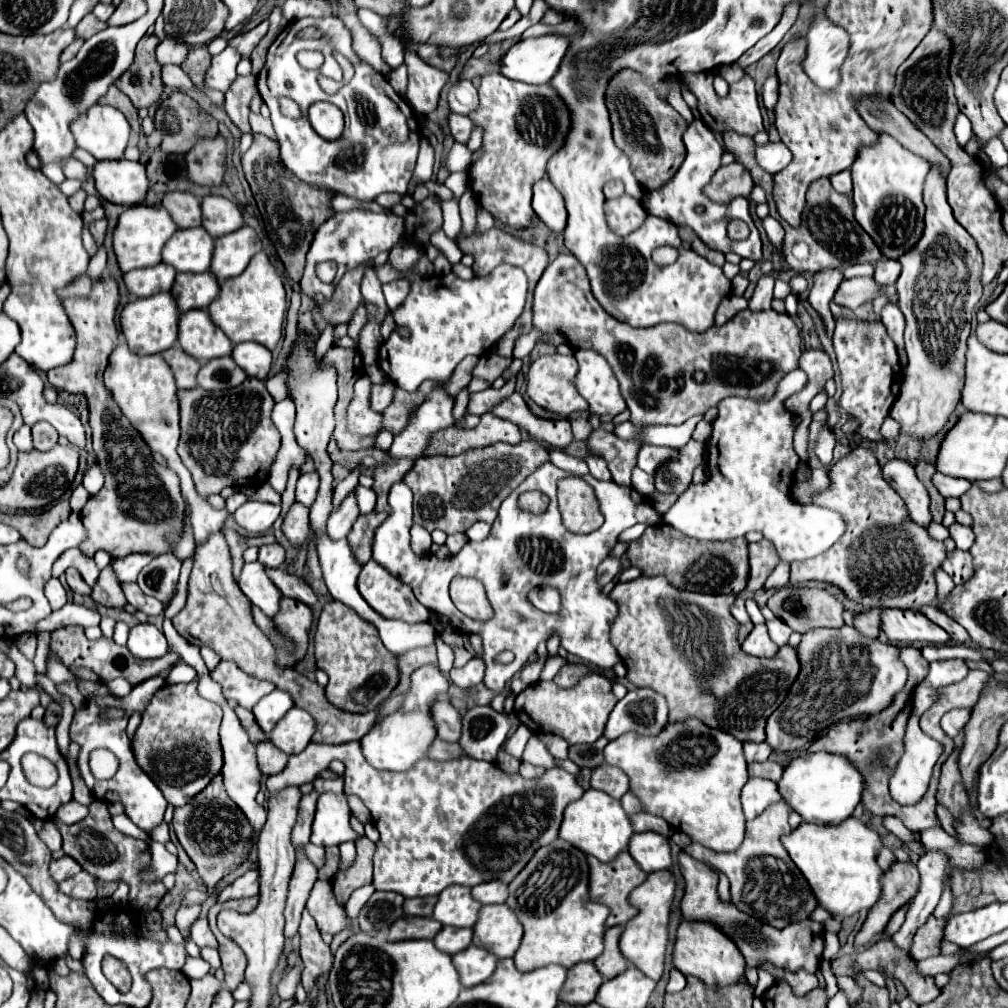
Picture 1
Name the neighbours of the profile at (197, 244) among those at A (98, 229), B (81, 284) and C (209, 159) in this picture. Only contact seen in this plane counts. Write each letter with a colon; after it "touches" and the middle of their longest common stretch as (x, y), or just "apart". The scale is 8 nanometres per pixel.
A: apart
B: apart
C: apart

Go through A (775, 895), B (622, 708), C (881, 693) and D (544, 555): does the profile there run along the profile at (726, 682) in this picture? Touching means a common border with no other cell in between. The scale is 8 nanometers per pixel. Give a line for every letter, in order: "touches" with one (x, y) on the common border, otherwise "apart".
A: apart
B: touches (661, 695)
C: touches (787, 692)
D: touches (610, 627)

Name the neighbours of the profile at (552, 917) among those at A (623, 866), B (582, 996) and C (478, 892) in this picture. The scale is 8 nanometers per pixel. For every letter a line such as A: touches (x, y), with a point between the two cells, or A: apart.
A: touches (591, 896)
B: touches (581, 961)
C: touches (508, 893)

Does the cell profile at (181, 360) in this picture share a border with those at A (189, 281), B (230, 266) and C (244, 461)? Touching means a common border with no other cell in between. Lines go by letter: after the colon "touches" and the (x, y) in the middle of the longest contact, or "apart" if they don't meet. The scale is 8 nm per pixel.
A: apart
B: apart
C: touches (188, 388)

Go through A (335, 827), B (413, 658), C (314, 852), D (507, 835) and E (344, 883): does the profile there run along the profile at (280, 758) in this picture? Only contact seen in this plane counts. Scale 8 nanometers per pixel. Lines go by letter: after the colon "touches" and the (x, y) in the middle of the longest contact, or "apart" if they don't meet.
A: apart
B: apart
C: apart
D: touches (282, 769)
E: apart

